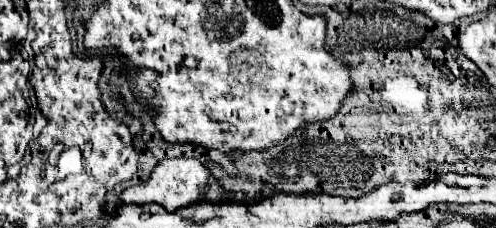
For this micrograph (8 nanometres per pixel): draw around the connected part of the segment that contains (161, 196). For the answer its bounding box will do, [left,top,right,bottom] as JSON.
[121,159,237,211]

